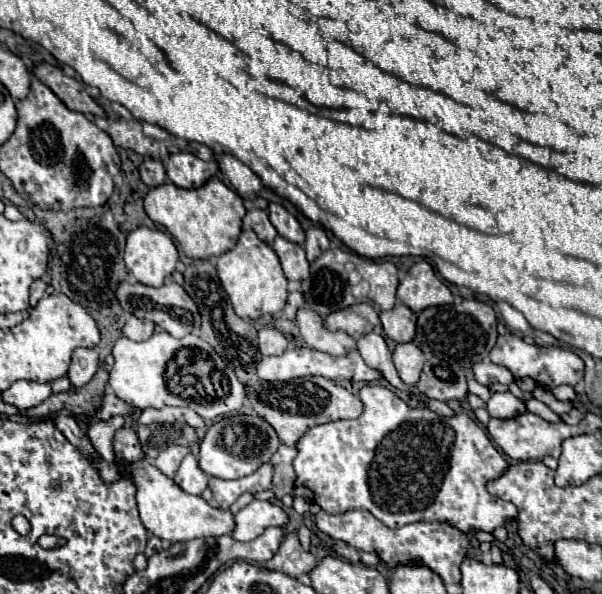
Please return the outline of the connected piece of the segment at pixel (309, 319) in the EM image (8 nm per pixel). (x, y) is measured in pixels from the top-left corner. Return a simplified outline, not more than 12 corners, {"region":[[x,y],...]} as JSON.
{"region":[[299,308],[295,324],[303,342],[331,356],[345,356],[355,340],[331,332],[323,318]]}

